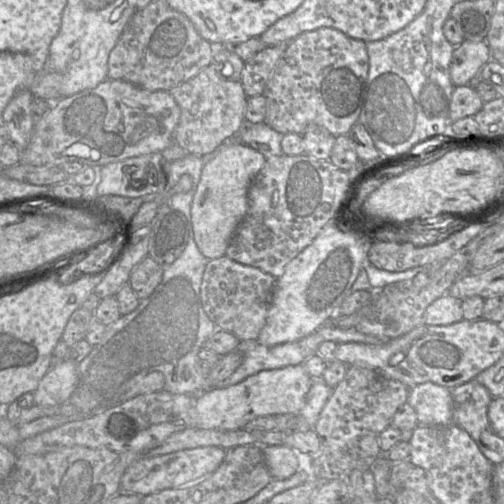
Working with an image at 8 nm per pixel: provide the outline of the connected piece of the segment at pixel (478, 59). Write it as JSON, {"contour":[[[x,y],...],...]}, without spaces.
{"contour":[[[484,40],[464,41],[455,46],[450,64],[450,78],[454,86],[468,85],[491,59],[491,48]]]}

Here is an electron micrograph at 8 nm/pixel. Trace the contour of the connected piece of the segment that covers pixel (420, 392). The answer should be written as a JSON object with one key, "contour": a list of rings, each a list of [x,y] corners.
{"contour":[[[425,382],[409,391],[407,403],[414,408],[418,425],[448,426],[453,424],[454,401],[451,390]]]}

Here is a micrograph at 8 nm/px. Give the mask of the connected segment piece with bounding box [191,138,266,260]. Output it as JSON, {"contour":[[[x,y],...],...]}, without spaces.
{"contour":[[[230,139],[207,157],[191,205],[193,236],[200,252],[213,260],[225,256],[229,241],[247,211],[247,193],[266,158],[257,150]]]}

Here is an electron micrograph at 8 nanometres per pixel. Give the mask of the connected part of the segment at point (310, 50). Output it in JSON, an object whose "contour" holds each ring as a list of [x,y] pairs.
{"contour":[[[321,27],[304,32],[286,44],[286,51],[278,60],[262,95],[266,99],[263,123],[281,133],[303,135],[310,123],[326,128],[332,135],[347,134],[358,122],[365,102],[365,86],[368,78],[369,56],[366,44],[360,39],[348,37],[341,31]]]}

